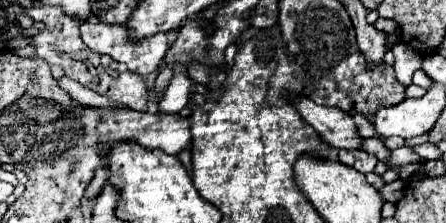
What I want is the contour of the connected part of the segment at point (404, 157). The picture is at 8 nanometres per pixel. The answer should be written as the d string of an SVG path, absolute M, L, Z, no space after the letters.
M403 146L403 148L397 148L391 152L391 164L395 164L395 170L397 166L405 166L405 164L415 164L415 162L425 162L423 158L419 158L411 148Z

